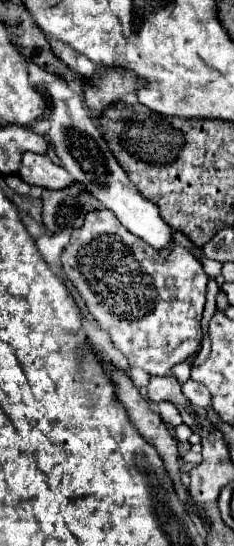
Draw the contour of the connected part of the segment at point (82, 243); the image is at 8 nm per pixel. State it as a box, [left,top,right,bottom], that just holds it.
[60,209,208,375]

